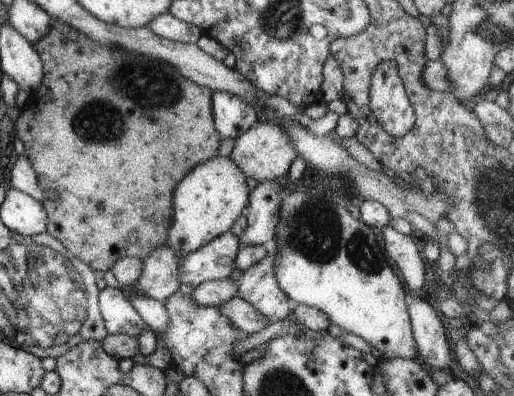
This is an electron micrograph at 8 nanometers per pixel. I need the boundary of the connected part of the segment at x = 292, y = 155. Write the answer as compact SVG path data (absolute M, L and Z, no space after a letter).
M259 120L254 126L237 136L230 158L247 177L251 176L261 183L287 174L290 164L298 155L291 136L277 122Z

